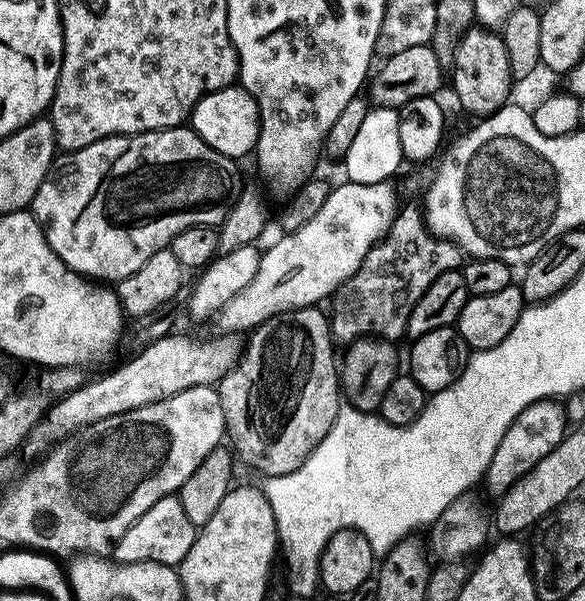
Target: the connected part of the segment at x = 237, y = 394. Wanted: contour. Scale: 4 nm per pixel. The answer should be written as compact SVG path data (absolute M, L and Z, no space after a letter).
M317 306L285 310L271 316L248 338L240 361L223 375L216 392L223 404L227 438L236 457L240 461L242 458L251 469L258 470L261 476L278 478L295 472L295 468L306 462L323 436L331 432L331 424L335 424L335 416L343 404L339 362L336 357L333 359L335 339L326 311L324 314Z

